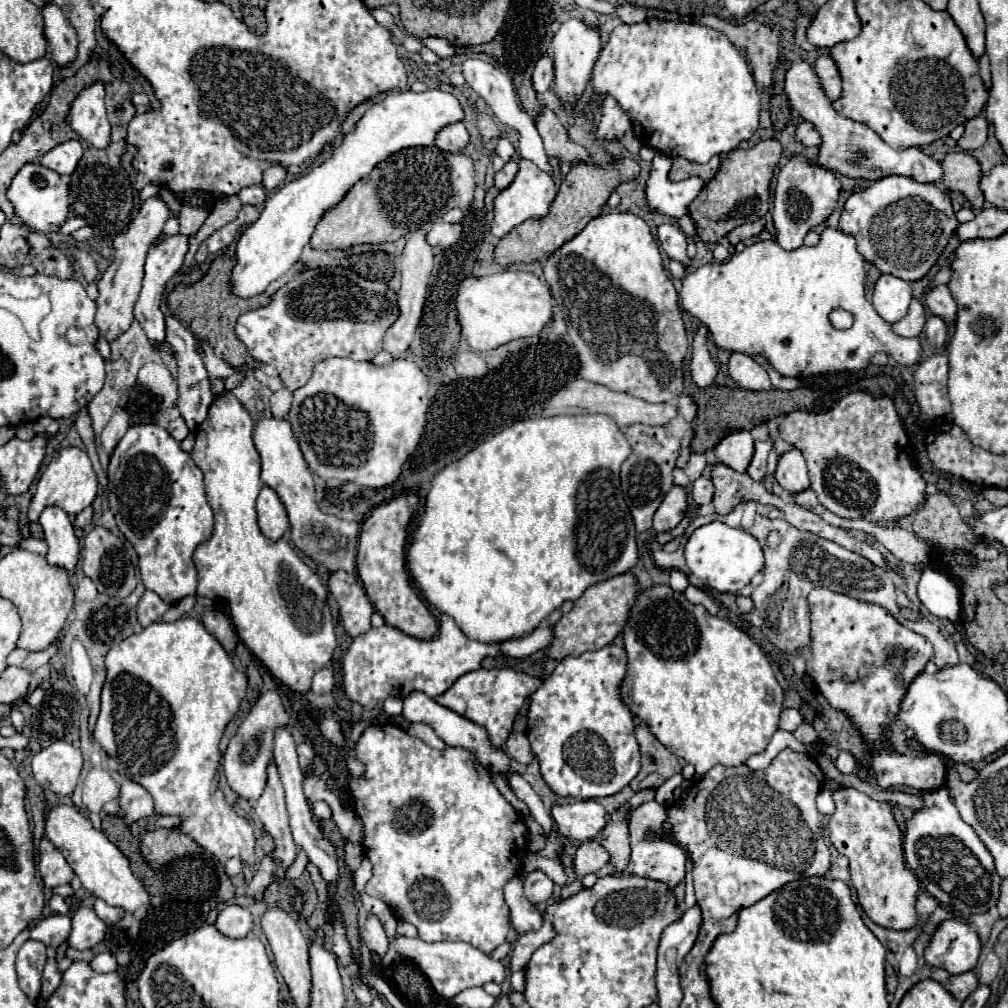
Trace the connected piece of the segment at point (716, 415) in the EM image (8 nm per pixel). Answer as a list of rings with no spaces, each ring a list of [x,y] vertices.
[[[689,357],[685,359],[685,393],[691,395],[697,403],[699,403],[699,411],[697,411],[697,431],[695,431],[695,439],[699,439],[699,449],[703,451],[711,451],[715,449],[715,445],[727,437],[733,431],[741,431],[741,429],[753,429],[757,425],[767,423],[769,419],[775,419],[779,415],[787,415],[791,411],[807,411],[809,409],[809,393],[811,393],[811,403],[815,407],[819,407],[823,401],[823,393],[821,391],[813,391],[813,389],[795,389],[795,391],[745,391],[745,389],[731,389],[731,387],[721,387],[721,385],[711,385],[707,389],[699,389],[691,377],[689,377]]]

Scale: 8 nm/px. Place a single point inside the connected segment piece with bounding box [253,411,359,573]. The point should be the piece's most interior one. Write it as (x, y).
(328, 540)

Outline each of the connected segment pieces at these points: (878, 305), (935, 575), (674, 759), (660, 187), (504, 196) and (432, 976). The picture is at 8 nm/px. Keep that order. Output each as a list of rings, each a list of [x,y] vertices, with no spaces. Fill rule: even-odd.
[[[881,275],[875,283],[873,307],[891,325],[907,315],[911,299],[911,283],[903,279],[897,279],[893,275]]]
[[[927,565],[921,573],[917,597],[925,605],[925,609],[939,619],[957,621],[961,617],[961,599],[955,581],[934,565]]]
[[[645,723],[637,725],[635,729],[637,743],[641,747],[641,771],[639,775],[629,783],[633,791],[641,789],[657,789],[663,785],[669,777],[681,773],[685,759],[673,755],[661,741],[649,731]]]
[[[657,153],[651,163],[651,173],[645,185],[645,203],[653,213],[679,219],[687,213],[689,203],[697,197],[705,183],[697,177],[673,183],[669,179],[669,171],[671,157]]]
[[[521,159],[519,161],[519,171],[509,187],[505,187],[497,197],[495,197],[495,207],[493,207],[493,223],[491,223],[491,233],[501,239],[505,233],[513,231],[517,225],[521,225],[527,219],[545,219],[549,215],[551,203],[557,195],[557,185],[555,181],[545,175],[533,161]]]
[[[399,937],[395,939],[395,949],[399,955],[413,959],[421,971],[427,975],[431,981],[433,989],[445,997],[453,999],[465,989],[471,987],[483,987],[485,983],[503,983],[507,979],[507,967],[503,961],[495,961],[489,955],[477,951],[475,947],[469,947],[467,943],[425,943],[419,937],[409,939],[409,937]]]

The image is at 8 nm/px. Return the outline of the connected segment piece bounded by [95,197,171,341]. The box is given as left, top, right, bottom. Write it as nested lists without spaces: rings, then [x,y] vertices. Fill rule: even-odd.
[[[151,197],[141,205],[139,213],[127,225],[127,229],[121,231],[113,239],[115,255],[113,255],[111,267],[103,273],[103,277],[97,283],[99,299],[97,299],[97,315],[95,315],[95,325],[101,329],[101,335],[107,341],[113,341],[115,337],[119,337],[121,333],[125,333],[129,329],[129,325],[133,321],[133,305],[141,291],[143,265],[145,265],[147,251],[153,245],[153,241],[159,237],[159,233],[163,231],[163,225],[169,217],[171,217],[171,213],[169,213],[167,205],[161,203],[157,197]]]

